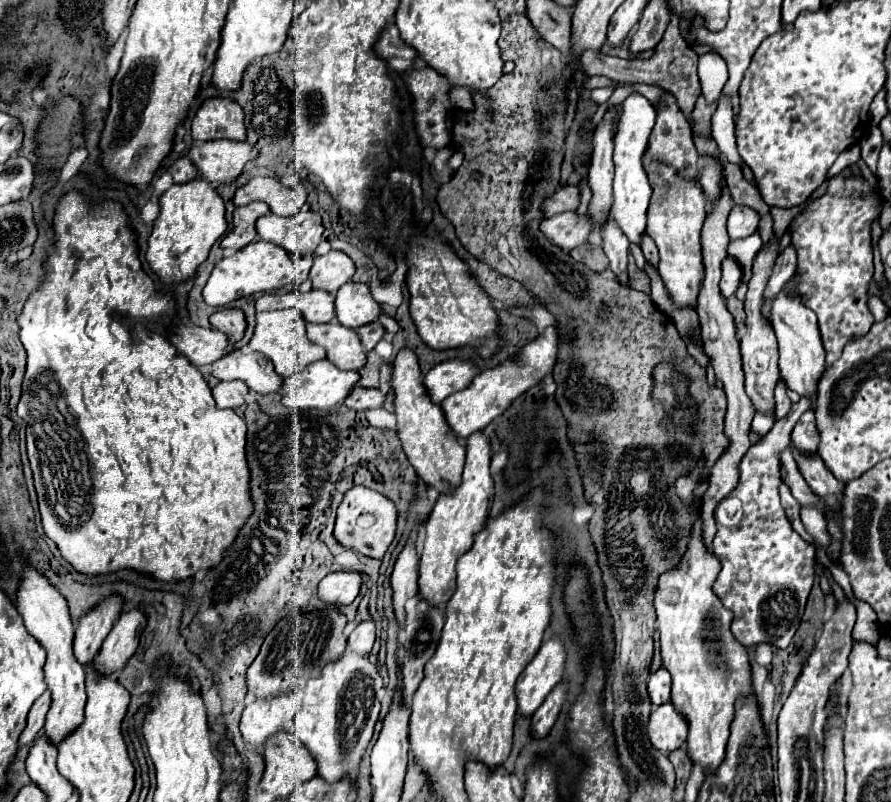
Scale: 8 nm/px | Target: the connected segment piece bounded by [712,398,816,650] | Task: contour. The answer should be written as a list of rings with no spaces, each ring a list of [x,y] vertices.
[[[800,398],[798,404],[792,404],[784,420],[776,420],[774,428],[760,444],[750,446],[740,464],[738,486],[732,490],[732,496],[740,498],[744,506],[742,522],[730,528],[718,526],[712,542],[712,554],[722,566],[712,590],[722,600],[724,608],[734,612],[732,634],[744,646],[770,644],[780,650],[788,648],[814,584],[816,550],[792,530],[778,496],[778,486],[782,484],[778,452],[790,444],[794,424],[808,408],[808,398]]]

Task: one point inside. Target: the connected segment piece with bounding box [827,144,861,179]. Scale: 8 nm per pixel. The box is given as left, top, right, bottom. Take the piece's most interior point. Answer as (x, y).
(851, 155)

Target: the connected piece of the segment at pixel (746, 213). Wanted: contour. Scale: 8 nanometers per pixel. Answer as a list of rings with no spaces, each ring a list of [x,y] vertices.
[[[734,206],[730,216],[728,216],[728,236],[730,240],[738,240],[738,238],[746,238],[750,234],[756,232],[760,222],[758,212],[754,212],[748,206]]]

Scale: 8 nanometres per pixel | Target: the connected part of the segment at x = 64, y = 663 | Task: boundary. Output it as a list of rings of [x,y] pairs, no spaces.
[[[26,568],[24,574],[26,576],[22,578],[22,588],[18,590],[18,606],[16,608],[18,608],[18,612],[24,620],[26,630],[40,642],[40,646],[48,654],[44,674],[46,674],[46,684],[52,692],[52,706],[50,706],[48,716],[46,716],[44,736],[54,746],[58,746],[84,720],[84,704],[86,704],[86,684],[84,682],[86,682],[86,674],[84,674],[84,668],[78,664],[76,656],[72,652],[74,624],[70,620],[66,600],[36,570]]]

